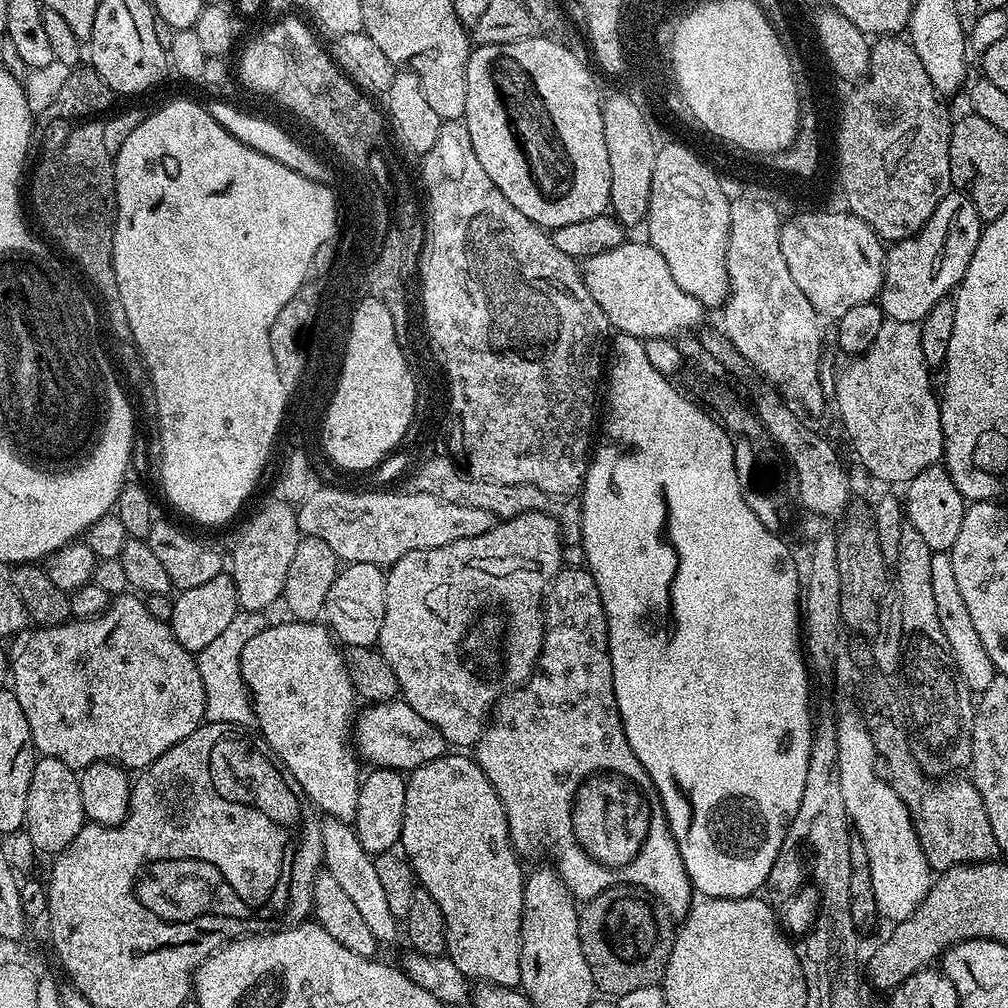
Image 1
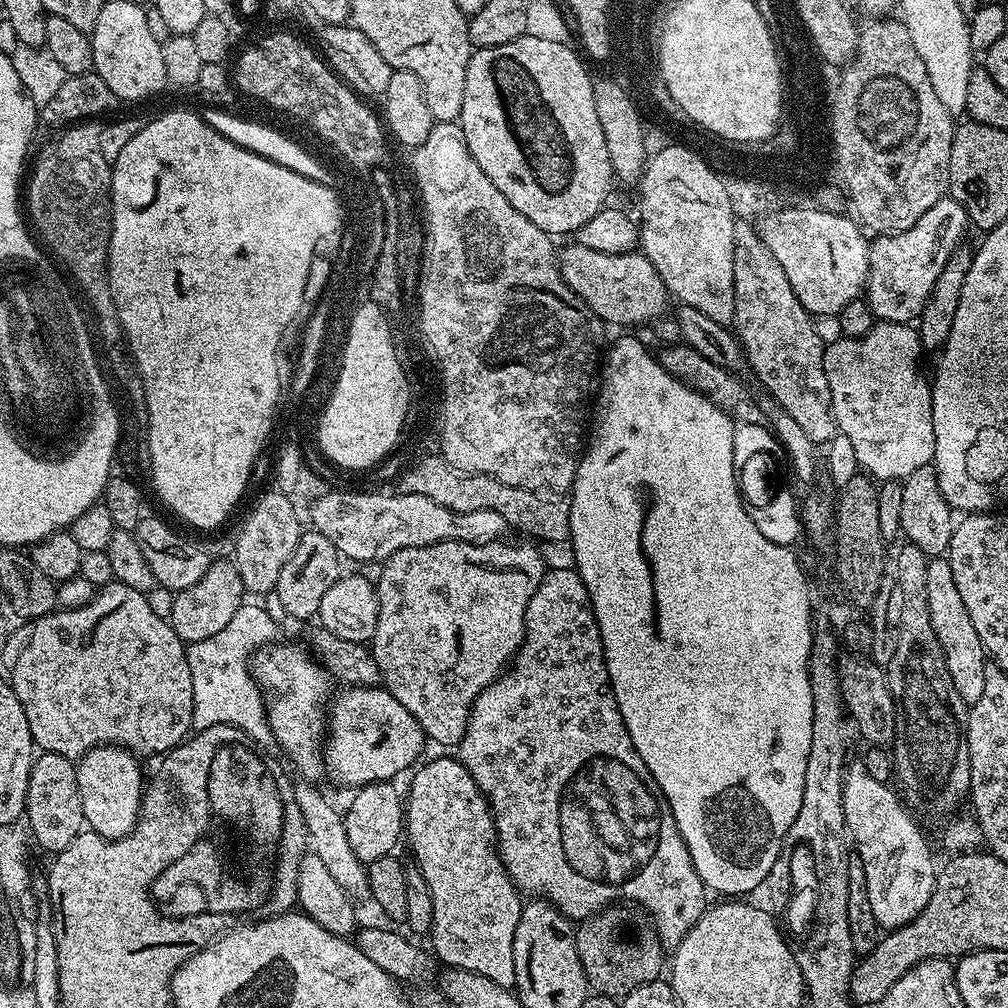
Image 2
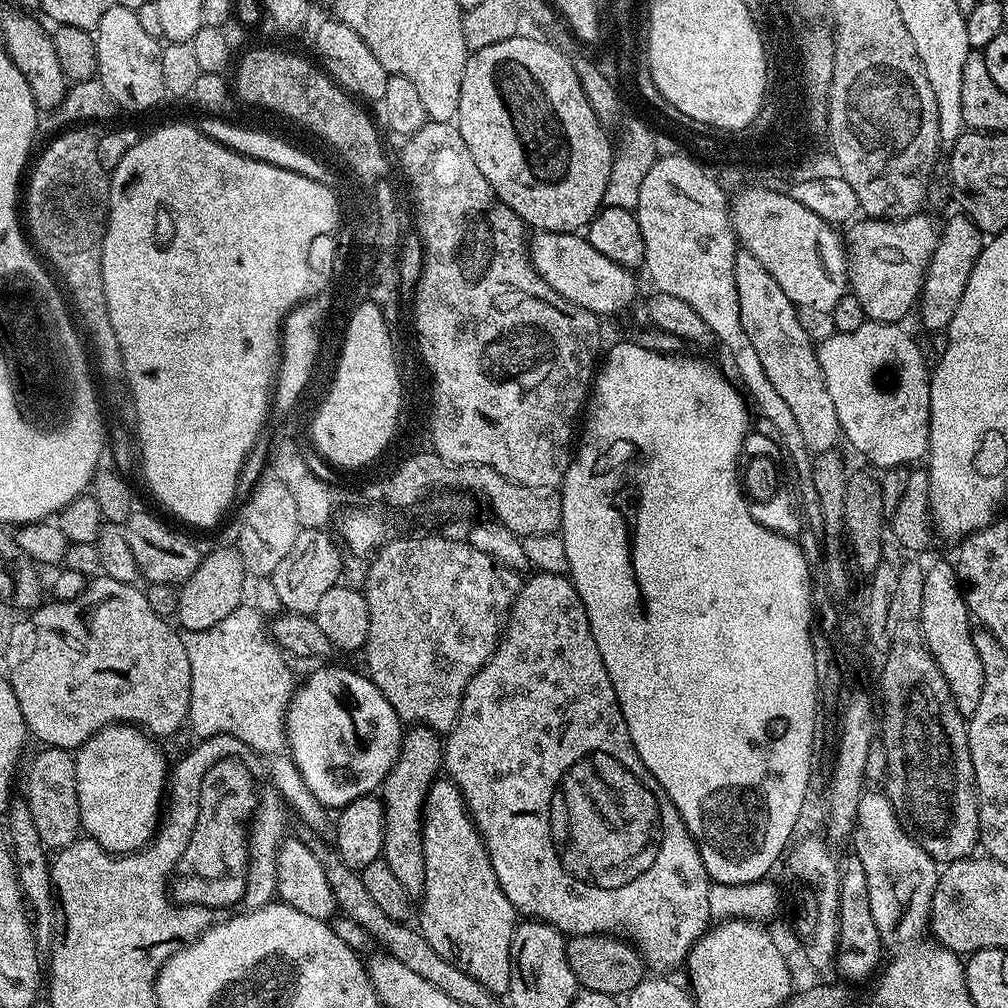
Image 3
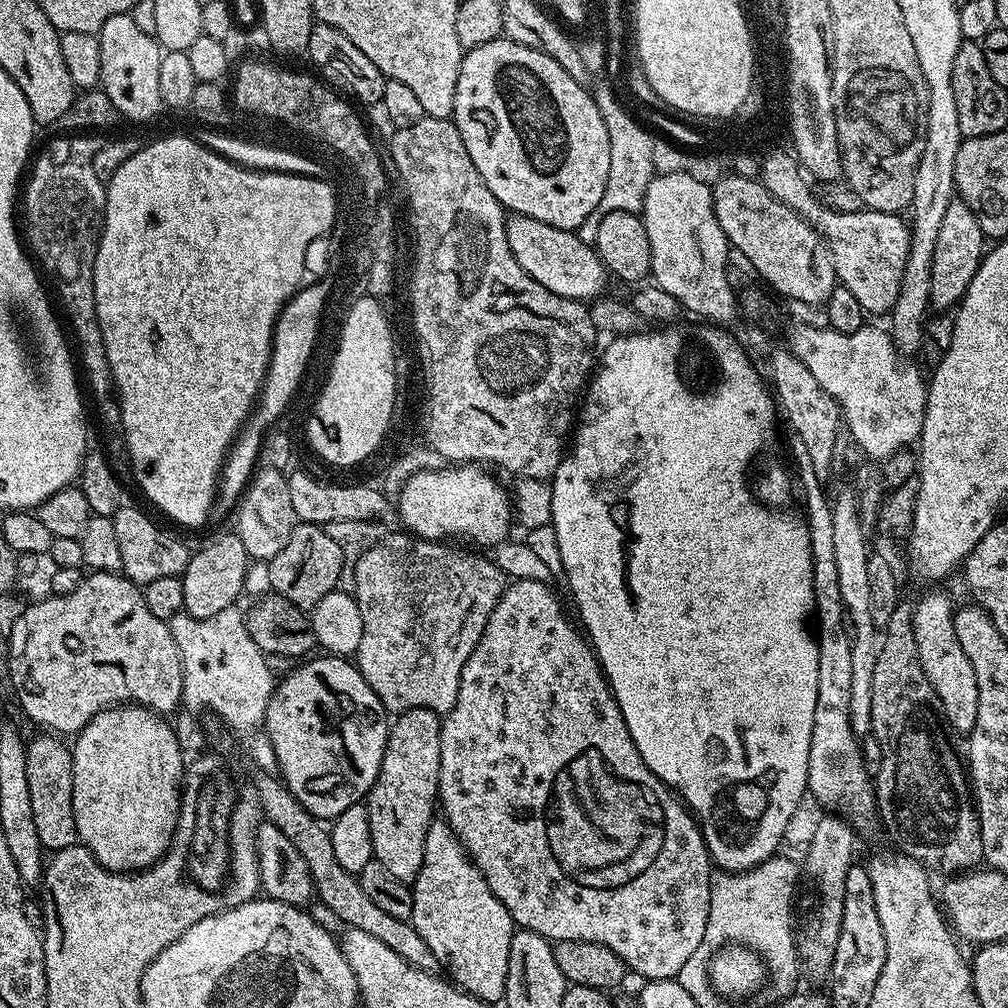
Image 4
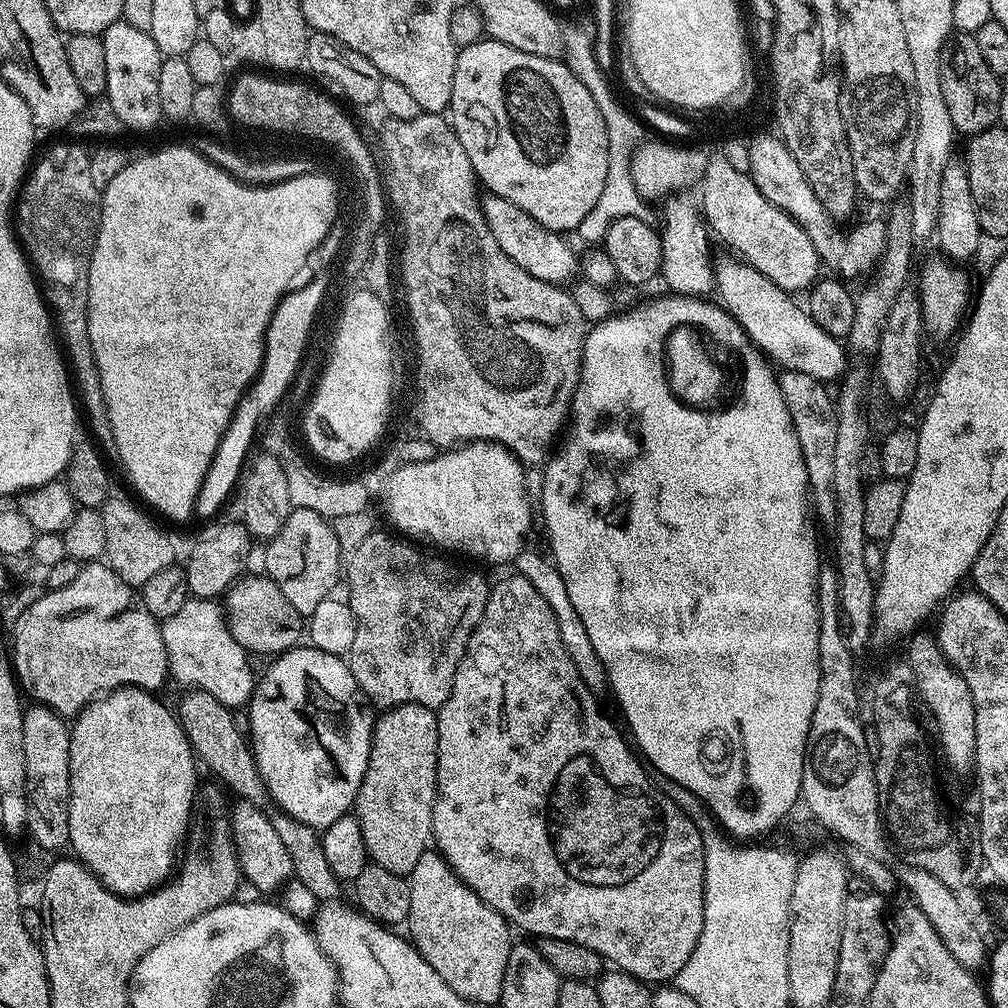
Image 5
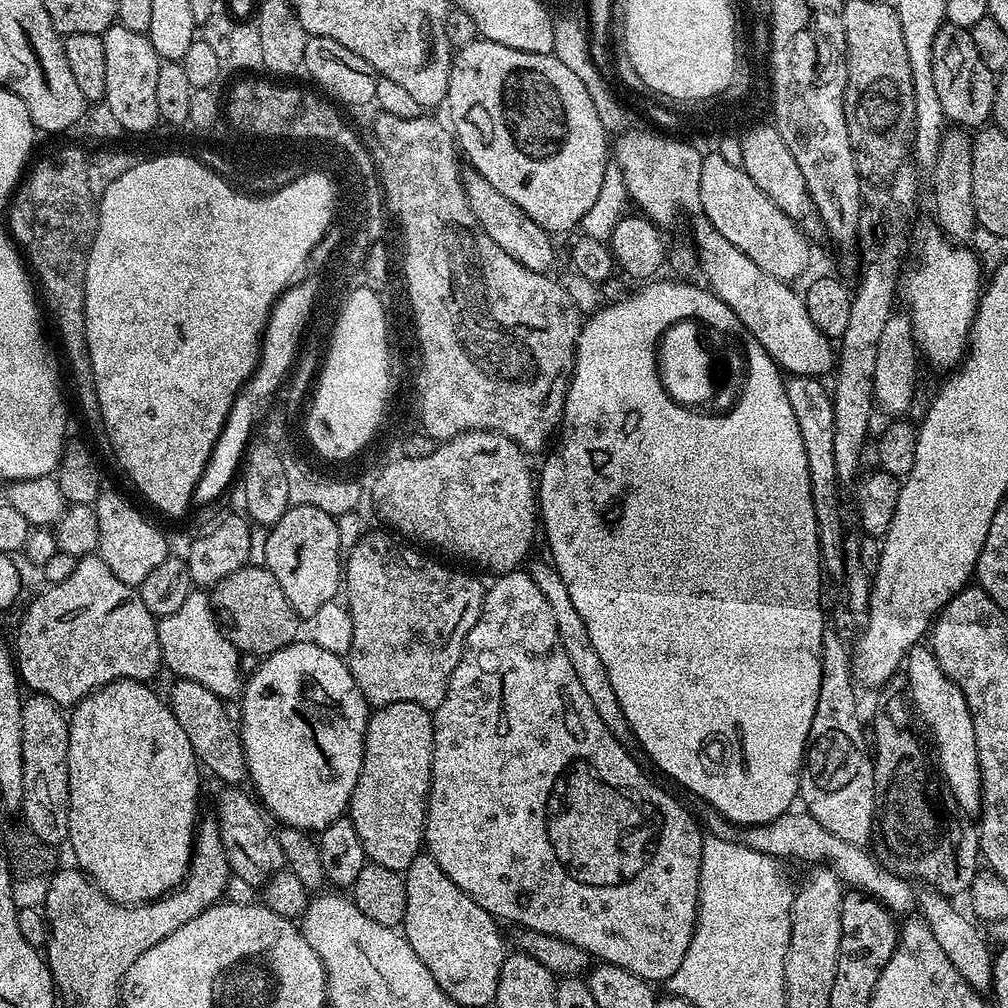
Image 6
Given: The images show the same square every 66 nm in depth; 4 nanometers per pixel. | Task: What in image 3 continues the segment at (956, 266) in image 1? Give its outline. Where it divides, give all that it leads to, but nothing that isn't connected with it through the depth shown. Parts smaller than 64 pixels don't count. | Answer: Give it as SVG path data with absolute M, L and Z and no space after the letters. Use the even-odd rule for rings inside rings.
M924 215L908 216L905 220L860 218L847 229L850 292L862 302L867 319L900 324L903 316L917 307L938 239L938 224Z

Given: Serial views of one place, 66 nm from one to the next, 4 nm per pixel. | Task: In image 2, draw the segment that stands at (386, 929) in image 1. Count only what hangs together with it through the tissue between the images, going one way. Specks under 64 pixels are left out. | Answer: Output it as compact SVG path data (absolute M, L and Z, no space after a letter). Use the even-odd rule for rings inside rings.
M299 779L294 785L295 801L298 808L302 811L304 825L307 828L308 839L313 855L322 859L326 865L326 870L330 871L334 880L346 890L353 901L369 899L371 892L369 890L369 876L367 865L363 864L347 841L344 817L341 811L330 804L329 800L316 788L315 783L305 779Z

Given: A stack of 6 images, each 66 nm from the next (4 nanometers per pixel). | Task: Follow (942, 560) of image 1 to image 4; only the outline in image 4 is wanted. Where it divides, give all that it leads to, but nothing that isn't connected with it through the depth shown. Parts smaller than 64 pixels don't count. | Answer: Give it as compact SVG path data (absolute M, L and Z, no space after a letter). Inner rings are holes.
M928 592L920 601L915 601L912 629L920 665L928 675L932 689L936 691L936 699L947 727L953 733L971 733L978 718L978 678L974 678L974 666L970 666L966 650L962 650L958 634L954 634L954 603L952 604L951 598L944 592Z

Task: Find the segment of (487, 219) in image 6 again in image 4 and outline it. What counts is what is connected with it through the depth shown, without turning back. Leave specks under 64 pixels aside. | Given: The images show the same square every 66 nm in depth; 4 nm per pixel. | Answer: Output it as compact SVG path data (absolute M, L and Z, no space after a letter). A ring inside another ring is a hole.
M515 214L509 215L507 222L506 238L510 242L510 250L514 258L518 258L518 266L522 266L534 282L542 282L546 290L562 298L581 302L595 301L604 292L604 283L610 280L610 273L595 247L582 242L575 231Z

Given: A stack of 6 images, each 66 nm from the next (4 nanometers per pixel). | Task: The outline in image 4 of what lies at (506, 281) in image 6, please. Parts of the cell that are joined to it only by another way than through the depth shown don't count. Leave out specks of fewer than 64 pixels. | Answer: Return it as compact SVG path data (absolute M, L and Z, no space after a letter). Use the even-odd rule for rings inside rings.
M431 116L427 123L418 124L414 128L406 126L406 129L406 132L396 129L397 133L392 145L395 147L396 163L400 167L400 172L403 172L404 181L408 182L412 213L415 213L416 232L419 233L419 263L416 268L414 312L420 336L423 337L426 347L424 357L427 363L427 378L431 381L432 445L430 446L436 451L437 457L444 459L445 456L448 459L445 461L448 462L483 462L488 466L497 464L498 467L513 472L513 477L516 478L525 476L551 481L560 465L562 453L565 451L564 439L567 436L569 439L570 429L574 424L576 399L585 391L590 380L590 373L594 368L592 347L596 344L598 331L591 322L589 305L578 300L562 298L546 290L542 282L534 282L534 278L530 278L530 274L526 274L526 270L518 266L518 258L514 258L510 250L510 242L506 238L506 226L508 225L506 209L498 202L498 198L494 198L494 194L490 194L490 186L482 182L482 174L478 174L478 166L470 162L470 154L466 154L462 134L458 134L456 125L451 119L439 120Z

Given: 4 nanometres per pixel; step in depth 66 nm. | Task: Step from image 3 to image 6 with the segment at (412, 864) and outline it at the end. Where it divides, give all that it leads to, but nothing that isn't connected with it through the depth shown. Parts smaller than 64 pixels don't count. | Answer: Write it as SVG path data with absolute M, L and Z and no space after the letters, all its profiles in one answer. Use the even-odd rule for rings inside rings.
M396 702L377 707L368 717L366 738L364 739L364 757L362 770L358 774L358 782L354 786L354 794L348 803L347 815L350 817L354 830L358 830L358 838L362 838L362 850L371 863L386 866L386 870L394 870L403 874L414 862L416 856L421 855L424 843L424 819L428 813L428 791L432 785L432 755L434 754L433 713L414 702Z

